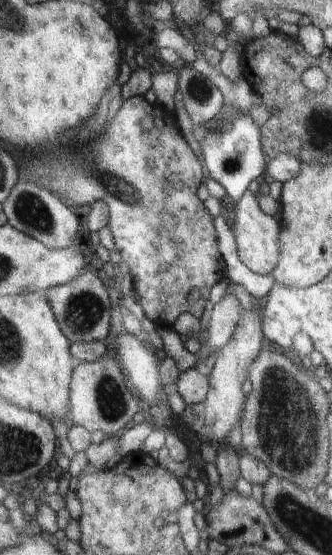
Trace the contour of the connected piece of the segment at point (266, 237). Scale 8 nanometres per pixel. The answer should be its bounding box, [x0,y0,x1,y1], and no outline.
[231,190,281,275]

